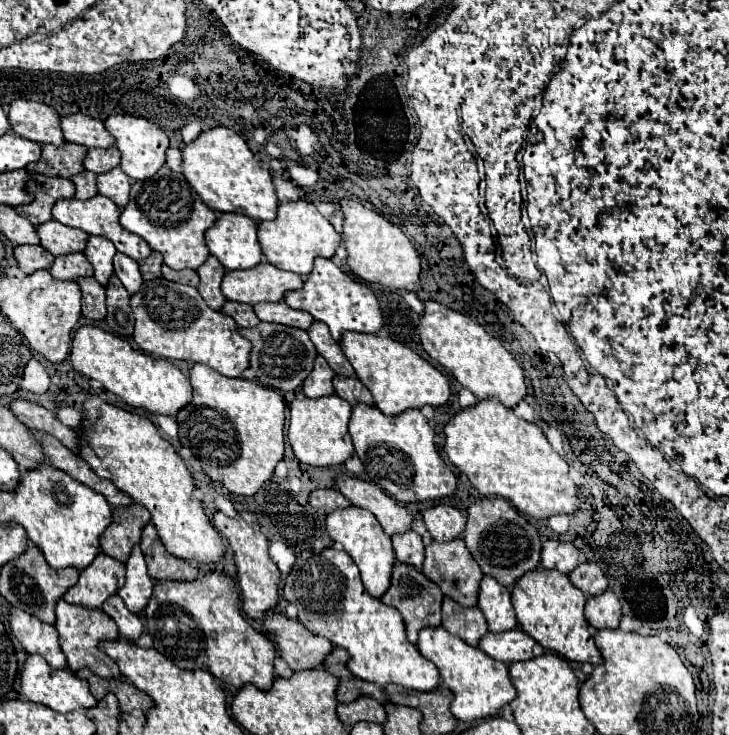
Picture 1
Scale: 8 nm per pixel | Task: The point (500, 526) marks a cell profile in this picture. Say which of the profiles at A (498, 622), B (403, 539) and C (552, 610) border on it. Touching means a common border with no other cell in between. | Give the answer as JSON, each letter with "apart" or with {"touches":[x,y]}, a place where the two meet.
{"A":{"touches":[497,581]},"B":"apart","C":{"touches":[523,574]}}

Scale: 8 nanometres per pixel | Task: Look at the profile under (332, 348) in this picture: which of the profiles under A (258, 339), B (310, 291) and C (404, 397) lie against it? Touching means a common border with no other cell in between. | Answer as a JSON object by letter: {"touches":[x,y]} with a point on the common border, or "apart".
{"A":{"touches":[312,342]},"B":{"touches":[327,328]},"C":{"touches":[347,358]}}

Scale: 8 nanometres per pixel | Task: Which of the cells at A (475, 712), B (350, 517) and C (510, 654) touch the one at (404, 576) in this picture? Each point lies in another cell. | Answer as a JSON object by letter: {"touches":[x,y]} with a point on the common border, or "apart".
{"A":{"touches":[422,629]},"B":{"touches":[389,579]},"C":"apart"}

